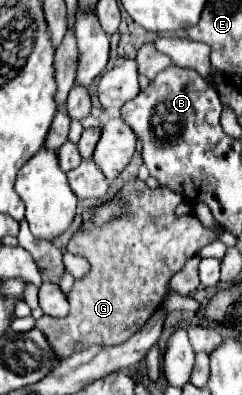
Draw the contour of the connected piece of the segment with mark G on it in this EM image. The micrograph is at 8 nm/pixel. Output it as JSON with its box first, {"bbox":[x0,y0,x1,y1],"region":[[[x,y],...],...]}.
{"bbox":[36,179,216,361],"region":[[[140,179],[128,181],[124,187],[124,193],[132,197],[132,205],[120,221],[110,221],[104,227],[90,229],[90,233],[78,231],[70,243],[66,245],[68,251],[82,255],[90,263],[90,273],[84,275],[82,279],[74,281],[72,295],[68,293],[68,303],[70,303],[70,313],[64,319],[54,319],[50,315],[42,315],[36,321],[36,327],[44,333],[48,345],[52,347],[54,355],[58,361],[70,357],[74,351],[88,349],[92,345],[120,345],[134,333],[138,333],[148,317],[158,309],[158,305],[164,299],[164,293],[168,291],[168,281],[174,273],[178,273],[184,263],[194,257],[204,245],[212,243],[216,239],[216,233],[208,227],[204,227],[196,215],[182,215],[178,217],[176,205],[180,203],[180,193],[174,193],[168,187],[158,187],[150,189],[146,183]]]}

